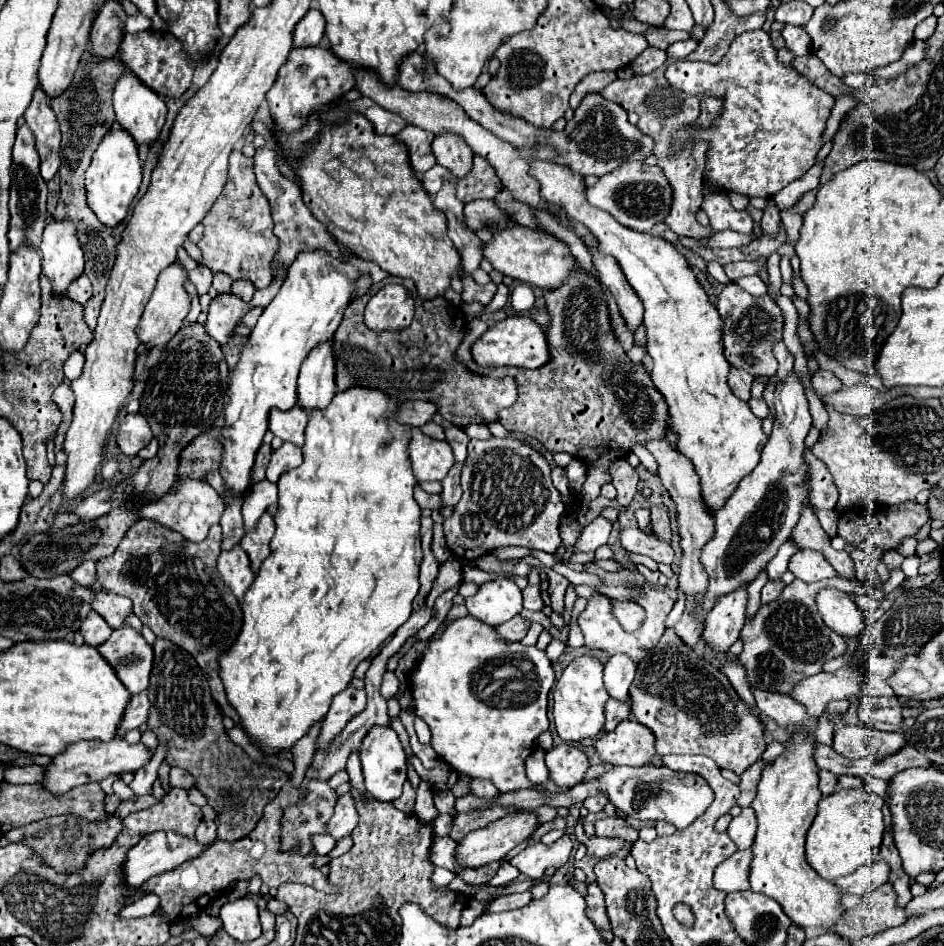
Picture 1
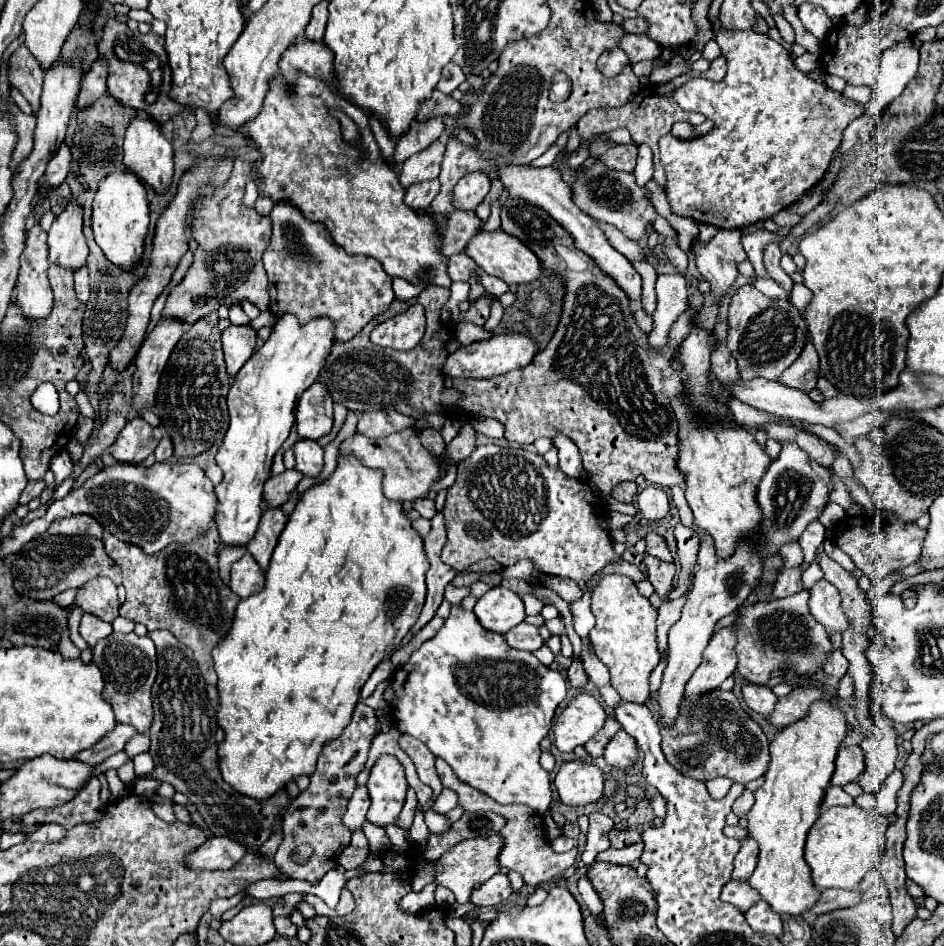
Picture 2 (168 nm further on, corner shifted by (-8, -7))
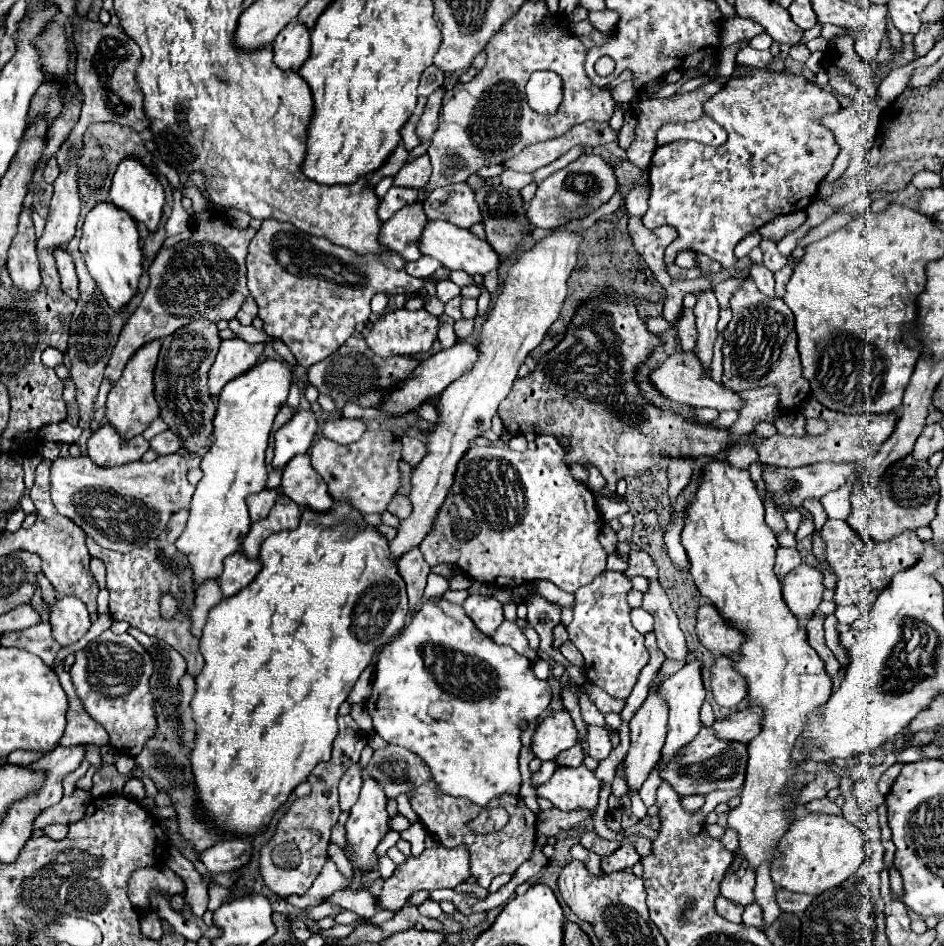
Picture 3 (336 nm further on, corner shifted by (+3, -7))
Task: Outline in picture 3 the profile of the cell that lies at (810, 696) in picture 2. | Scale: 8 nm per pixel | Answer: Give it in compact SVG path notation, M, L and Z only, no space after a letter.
M751 709L735 711L725 719L715 721L713 729L719 741L749 743L759 733L759 711L751 711Z

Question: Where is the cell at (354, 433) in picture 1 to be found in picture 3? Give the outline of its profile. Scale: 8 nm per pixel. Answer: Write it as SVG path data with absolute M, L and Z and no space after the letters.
M335 503L331 513L323 513L323 515L311 509L303 509L299 527L293 531L271 535L261 547L259 561L263 561L263 569L259 571L259 575L245 589L215 605L207 615L207 625L203 627L203 635L201 635L201 653L205 657L205 667L195 677L195 695L191 699L191 711L197 729L195 729L195 745L189 757L191 757L193 779L195 779L195 791L197 791L195 801L199 809L199 819L207 827L213 827L223 835L239 835L239 837L243 835L255 837L263 833L269 827L275 811L289 799L289 795L299 783L307 781L315 765L321 761L329 761L331 745L337 735L339 705L347 699L357 677L371 663L373 655L403 629L409 617L405 583L397 573L397 565L389 561L387 539L375 527L365 525L361 521L361 515L349 503Z

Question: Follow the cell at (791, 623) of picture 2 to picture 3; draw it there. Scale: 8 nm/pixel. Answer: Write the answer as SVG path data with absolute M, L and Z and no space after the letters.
M711 603L699 605L695 629L699 643L705 645L713 655L731 655L731 651L737 651L743 643L743 635L739 635L733 627L727 627Z

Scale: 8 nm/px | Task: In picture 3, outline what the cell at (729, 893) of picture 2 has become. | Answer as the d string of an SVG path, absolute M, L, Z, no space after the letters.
M717 897L715 899L715 911L719 915L723 915L723 919L731 921L731 923L741 923L741 915L743 915L743 907L735 907L735 903L731 903L729 899Z

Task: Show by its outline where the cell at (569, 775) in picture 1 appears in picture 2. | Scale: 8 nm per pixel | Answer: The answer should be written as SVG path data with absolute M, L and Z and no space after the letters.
M566 761L556 773L554 785L560 801L566 805L588 805L602 797L604 775L594 763Z

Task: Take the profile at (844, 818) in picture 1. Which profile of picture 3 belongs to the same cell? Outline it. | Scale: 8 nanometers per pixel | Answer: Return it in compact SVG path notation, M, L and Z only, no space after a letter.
M807 813L803 819L795 819L789 827L789 831L781 837L779 841L779 855L771 863L771 879L775 885L791 891L791 893L809 893L809 895L819 895L845 879L849 879L851 873L859 869L859 863L863 863L863 833L855 829L855 825L847 823L841 815L815 815Z

